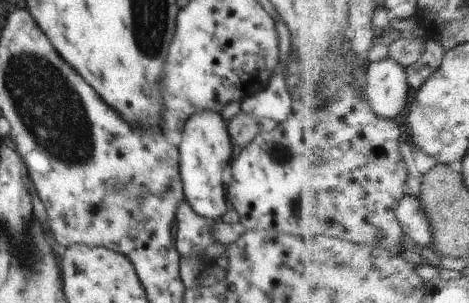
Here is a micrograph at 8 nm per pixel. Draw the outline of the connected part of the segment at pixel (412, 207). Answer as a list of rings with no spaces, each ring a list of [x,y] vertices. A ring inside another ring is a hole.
[[[406,194],[397,212],[406,234],[421,246],[434,248],[435,235],[431,219],[424,209],[421,197]]]

